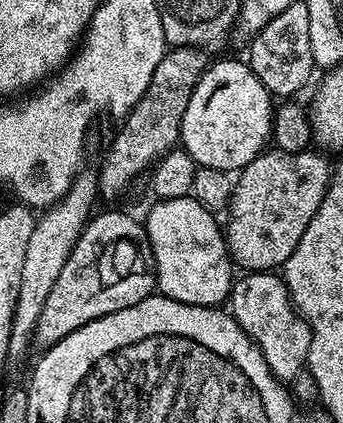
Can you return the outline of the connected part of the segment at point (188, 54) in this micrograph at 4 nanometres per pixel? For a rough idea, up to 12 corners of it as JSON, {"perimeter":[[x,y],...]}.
{"perimeter":[[166,50],[96,172],[119,198],[178,146],[204,50]]}

